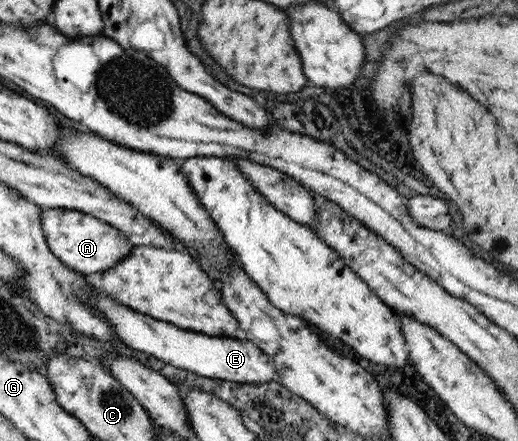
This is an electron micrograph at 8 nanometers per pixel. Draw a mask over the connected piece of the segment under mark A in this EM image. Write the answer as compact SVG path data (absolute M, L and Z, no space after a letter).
M43 209L39 215L39 222L45 243L54 257L68 270L83 276L96 272L101 274L109 270L116 262L123 260L134 247L113 226L75 210Z

